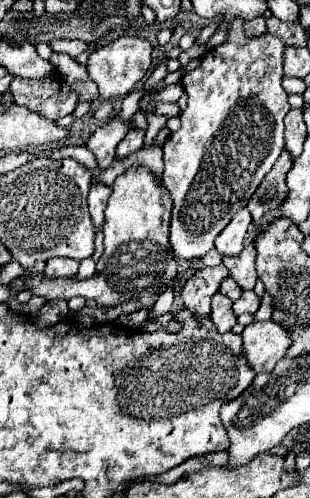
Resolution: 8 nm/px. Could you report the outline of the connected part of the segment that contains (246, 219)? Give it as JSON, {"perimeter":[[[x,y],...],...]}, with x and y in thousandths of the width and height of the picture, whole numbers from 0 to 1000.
{"perimeter":[[[797,418],[771,422],[745,446],[719,458],[719,466],[694,478],[694,498],[719,510],[719,514],[758,514],[784,502],[784,482],[790,482],[790,466],[810,450],[810,430]]]}

